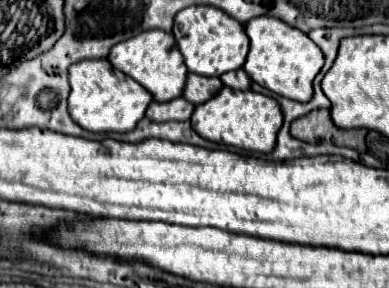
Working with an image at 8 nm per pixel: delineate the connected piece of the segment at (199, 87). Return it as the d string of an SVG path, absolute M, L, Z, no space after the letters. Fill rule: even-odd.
M187 74L187 84L183 90L183 96L199 106L207 100L211 100L219 90L223 88L219 78L211 78L211 76L199 76L199 74Z

